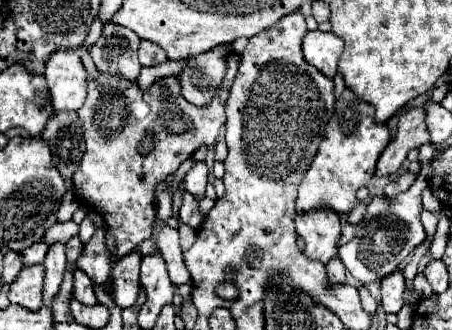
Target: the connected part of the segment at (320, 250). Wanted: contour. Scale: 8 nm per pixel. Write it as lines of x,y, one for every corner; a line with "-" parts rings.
320,208
306,214
296,214
296,232
304,238
304,254
310,260
328,264
332,258
338,258
340,220
336,212

